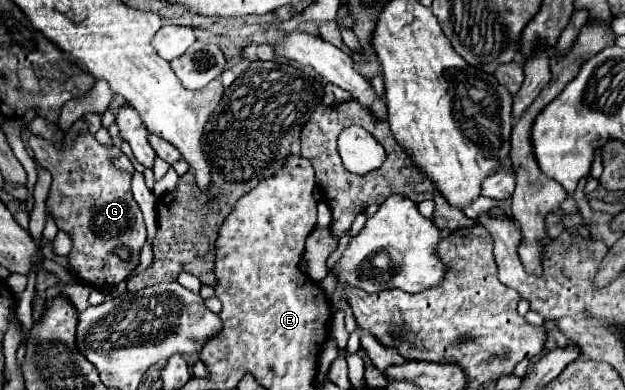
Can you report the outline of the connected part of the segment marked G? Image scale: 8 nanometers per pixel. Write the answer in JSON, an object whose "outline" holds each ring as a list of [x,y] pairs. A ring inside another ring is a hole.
{"outline":[[[37,135],[29,139],[29,145],[33,153],[37,153],[37,163],[53,177],[47,207],[57,227],[73,239],[69,253],[73,271],[93,287],[115,287],[139,265],[139,253],[147,239],[143,213],[131,195],[131,173],[119,171],[109,163],[109,159],[119,153],[117,147],[107,149],[99,145],[93,135],[77,139],[65,137],[61,151]],[[119,247],[129,249],[129,261],[121,261],[115,253]]]}

